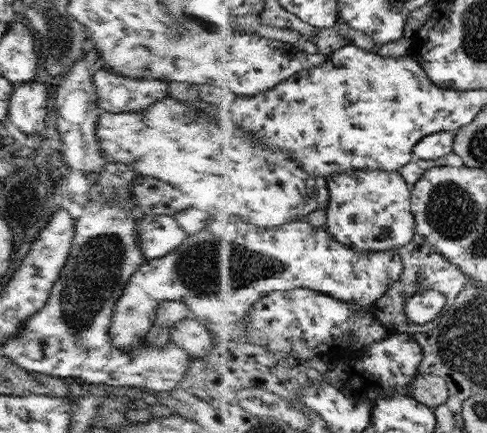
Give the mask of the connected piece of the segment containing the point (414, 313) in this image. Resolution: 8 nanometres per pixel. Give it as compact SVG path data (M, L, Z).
M436 290L420 292L407 300L409 317L420 324L436 320L446 306L448 306L448 297Z

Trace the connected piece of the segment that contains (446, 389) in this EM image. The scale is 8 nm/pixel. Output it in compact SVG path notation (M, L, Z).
M432 373L420 374L409 388L409 396L430 407L442 409L442 404L446 404L450 398L450 386L443 376Z

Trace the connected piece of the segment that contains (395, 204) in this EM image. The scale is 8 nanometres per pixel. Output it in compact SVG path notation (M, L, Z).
M358 170L327 180L331 184L332 202L326 226L344 245L367 253L400 249L419 233L413 212L413 186L404 180L400 171Z

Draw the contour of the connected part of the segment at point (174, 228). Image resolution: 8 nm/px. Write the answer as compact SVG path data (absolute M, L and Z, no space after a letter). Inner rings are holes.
M147 215L139 222L139 247L145 258L162 258L178 248L188 236L172 216Z

